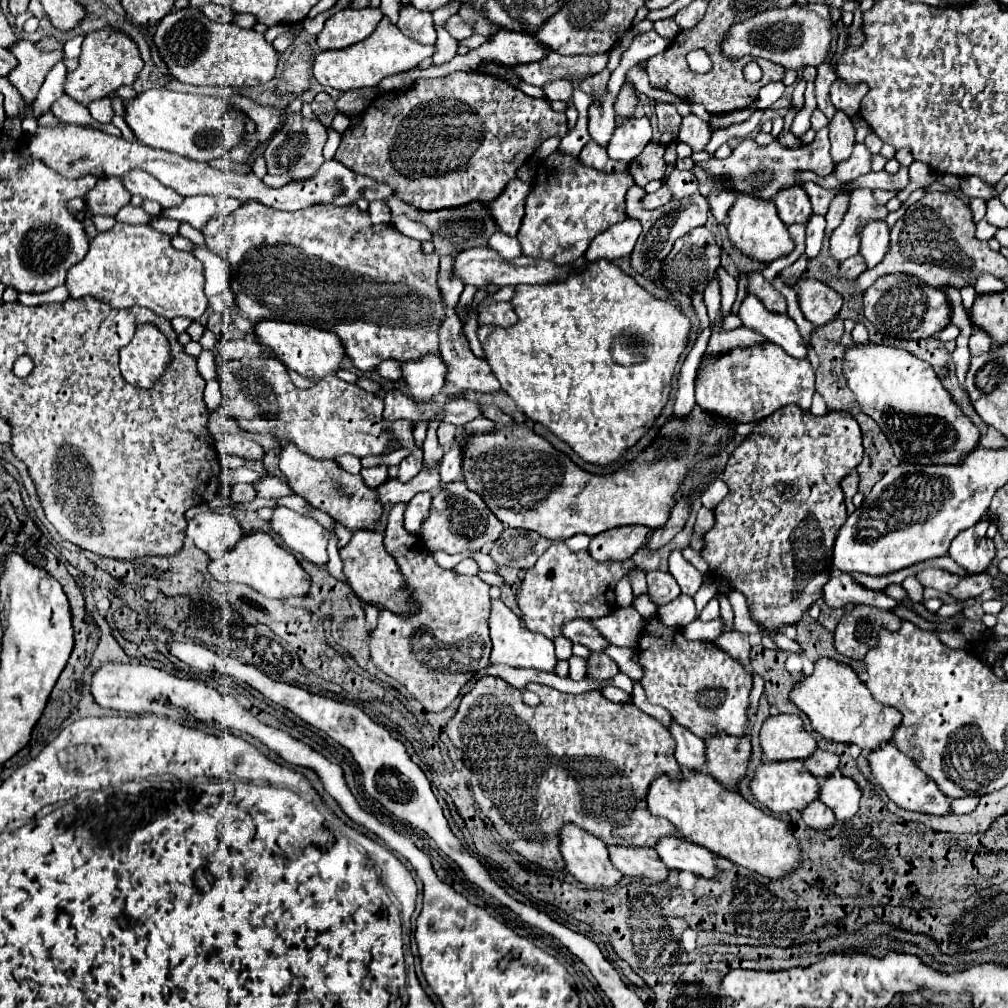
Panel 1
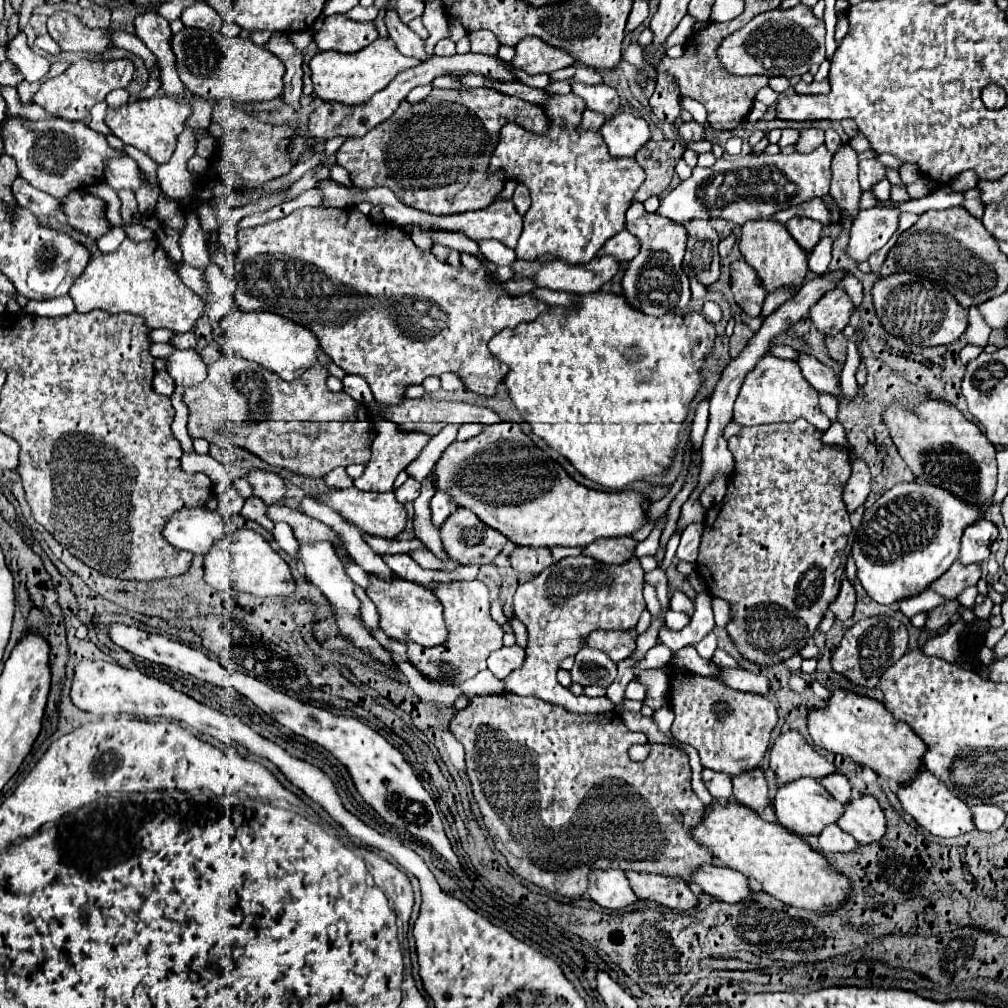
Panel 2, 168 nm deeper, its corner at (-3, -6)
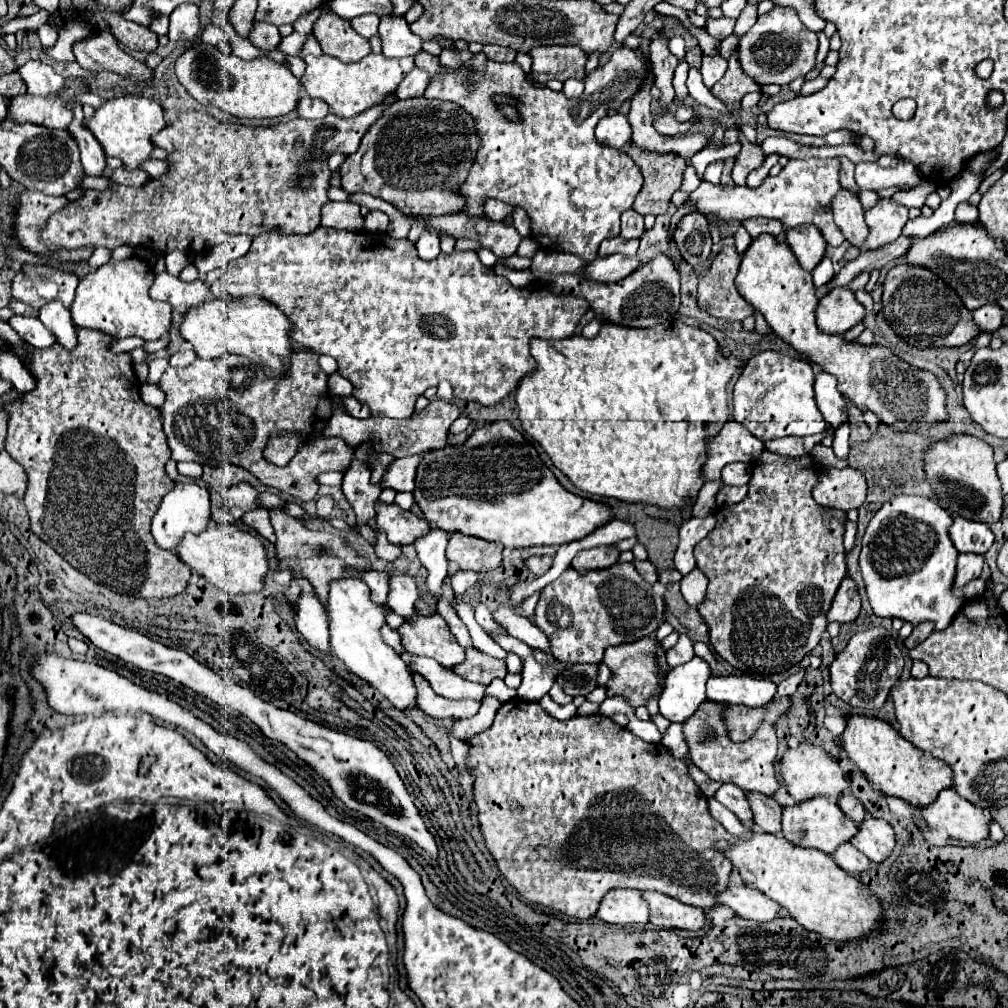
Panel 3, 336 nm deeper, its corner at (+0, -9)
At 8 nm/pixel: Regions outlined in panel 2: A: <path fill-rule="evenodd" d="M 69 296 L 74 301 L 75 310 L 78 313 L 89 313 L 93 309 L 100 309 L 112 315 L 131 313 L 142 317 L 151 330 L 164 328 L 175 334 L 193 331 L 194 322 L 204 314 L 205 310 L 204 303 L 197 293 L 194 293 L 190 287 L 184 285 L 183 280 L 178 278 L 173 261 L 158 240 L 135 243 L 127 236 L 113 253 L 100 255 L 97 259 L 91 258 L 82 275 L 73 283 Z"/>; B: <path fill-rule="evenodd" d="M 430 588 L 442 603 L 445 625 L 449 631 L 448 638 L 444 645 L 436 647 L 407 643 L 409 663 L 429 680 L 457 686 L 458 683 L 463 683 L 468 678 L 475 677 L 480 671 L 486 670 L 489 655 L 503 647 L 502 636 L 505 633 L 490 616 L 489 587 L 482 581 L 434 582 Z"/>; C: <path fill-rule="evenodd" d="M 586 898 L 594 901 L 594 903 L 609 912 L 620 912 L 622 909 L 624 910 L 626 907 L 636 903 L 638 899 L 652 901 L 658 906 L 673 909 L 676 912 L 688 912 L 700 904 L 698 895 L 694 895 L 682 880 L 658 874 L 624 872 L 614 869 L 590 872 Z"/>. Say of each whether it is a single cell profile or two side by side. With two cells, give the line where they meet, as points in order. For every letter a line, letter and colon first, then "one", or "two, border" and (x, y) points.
A: one
B: one
C: two, border (625, 872), (624, 874), (631, 890), (638, 898)

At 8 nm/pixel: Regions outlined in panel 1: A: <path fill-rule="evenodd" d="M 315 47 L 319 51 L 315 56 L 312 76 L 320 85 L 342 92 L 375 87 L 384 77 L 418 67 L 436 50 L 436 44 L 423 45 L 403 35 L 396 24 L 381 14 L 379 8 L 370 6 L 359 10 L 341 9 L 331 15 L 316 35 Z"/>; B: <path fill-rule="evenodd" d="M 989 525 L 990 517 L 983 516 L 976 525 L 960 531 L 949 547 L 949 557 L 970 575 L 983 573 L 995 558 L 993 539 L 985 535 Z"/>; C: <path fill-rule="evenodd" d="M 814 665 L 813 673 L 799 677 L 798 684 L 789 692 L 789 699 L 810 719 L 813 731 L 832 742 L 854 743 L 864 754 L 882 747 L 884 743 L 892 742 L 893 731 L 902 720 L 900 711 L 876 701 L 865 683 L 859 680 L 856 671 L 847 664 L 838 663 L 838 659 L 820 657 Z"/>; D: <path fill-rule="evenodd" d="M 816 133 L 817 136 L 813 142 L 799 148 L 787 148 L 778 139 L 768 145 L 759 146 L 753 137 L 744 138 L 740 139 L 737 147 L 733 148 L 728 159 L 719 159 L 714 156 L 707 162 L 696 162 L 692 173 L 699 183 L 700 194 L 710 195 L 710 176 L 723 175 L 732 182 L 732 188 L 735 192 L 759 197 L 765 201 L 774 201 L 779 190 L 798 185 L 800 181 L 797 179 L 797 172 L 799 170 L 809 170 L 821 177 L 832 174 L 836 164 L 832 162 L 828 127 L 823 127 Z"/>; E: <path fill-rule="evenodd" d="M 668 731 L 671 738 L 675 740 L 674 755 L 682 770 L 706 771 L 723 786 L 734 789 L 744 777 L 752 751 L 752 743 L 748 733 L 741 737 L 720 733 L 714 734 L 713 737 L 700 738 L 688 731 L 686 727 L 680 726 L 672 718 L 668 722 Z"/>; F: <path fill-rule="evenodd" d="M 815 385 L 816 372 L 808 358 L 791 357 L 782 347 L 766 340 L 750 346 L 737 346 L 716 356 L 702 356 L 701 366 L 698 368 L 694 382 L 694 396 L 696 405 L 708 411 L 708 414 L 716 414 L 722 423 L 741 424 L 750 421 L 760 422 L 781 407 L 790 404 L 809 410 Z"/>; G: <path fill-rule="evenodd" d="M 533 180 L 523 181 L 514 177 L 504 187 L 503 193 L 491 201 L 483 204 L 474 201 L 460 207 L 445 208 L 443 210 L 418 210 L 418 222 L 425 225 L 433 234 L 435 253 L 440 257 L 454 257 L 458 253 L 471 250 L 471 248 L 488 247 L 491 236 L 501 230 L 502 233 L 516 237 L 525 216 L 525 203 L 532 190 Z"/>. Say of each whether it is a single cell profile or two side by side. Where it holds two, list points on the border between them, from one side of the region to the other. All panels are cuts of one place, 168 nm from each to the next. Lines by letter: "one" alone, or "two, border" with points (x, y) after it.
A: two, border (384, 16), (372, 32), (361, 41), (343, 48), (319, 50)
B: one
C: one
D: one
E: two, border (702, 738), (705, 748), (703, 756), (703, 768), (705, 770)
F: one
G: two, border (488, 204), (490, 215), (500, 229)

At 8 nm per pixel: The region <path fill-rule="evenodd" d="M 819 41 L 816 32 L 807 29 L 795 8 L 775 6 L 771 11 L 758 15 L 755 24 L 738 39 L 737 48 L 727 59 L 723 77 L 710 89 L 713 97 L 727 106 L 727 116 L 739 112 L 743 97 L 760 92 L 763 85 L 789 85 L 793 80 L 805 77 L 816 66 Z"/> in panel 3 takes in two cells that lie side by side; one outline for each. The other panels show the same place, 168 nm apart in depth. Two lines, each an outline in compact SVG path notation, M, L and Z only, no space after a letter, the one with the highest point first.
M775 6L771 11L758 15L752 28L738 39L738 62L745 75L756 84L784 86L813 70L818 46L816 32L806 28L795 8Z
M738 49L731 51L727 59L727 68L723 77L710 89L713 97L718 98L727 106L727 116L739 112L743 97L749 93L761 91L761 85L743 72L738 62Z

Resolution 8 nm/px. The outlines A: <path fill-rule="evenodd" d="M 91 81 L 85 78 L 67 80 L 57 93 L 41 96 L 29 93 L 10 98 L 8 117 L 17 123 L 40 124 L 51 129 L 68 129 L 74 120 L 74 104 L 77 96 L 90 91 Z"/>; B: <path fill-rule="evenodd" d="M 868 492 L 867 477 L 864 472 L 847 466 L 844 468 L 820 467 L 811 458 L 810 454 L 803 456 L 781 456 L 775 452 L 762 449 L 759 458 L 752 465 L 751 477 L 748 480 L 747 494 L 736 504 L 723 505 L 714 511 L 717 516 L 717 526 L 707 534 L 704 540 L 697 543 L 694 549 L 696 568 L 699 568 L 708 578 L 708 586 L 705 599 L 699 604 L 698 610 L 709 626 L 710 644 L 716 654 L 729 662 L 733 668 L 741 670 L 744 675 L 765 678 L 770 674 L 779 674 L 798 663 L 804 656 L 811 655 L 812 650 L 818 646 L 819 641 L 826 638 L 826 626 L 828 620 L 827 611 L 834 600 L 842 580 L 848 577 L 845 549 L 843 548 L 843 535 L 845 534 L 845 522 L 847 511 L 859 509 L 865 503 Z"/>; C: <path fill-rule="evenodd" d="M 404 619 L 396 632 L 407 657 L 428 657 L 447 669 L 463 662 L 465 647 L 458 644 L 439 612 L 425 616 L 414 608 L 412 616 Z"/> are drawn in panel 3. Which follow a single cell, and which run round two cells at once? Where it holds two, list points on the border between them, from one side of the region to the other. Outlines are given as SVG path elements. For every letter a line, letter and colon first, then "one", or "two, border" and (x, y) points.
A: one
B: two, border (821, 468), (818, 482), (811, 492), (812, 497), (821, 505), (843, 509), (846, 512)
C: one

